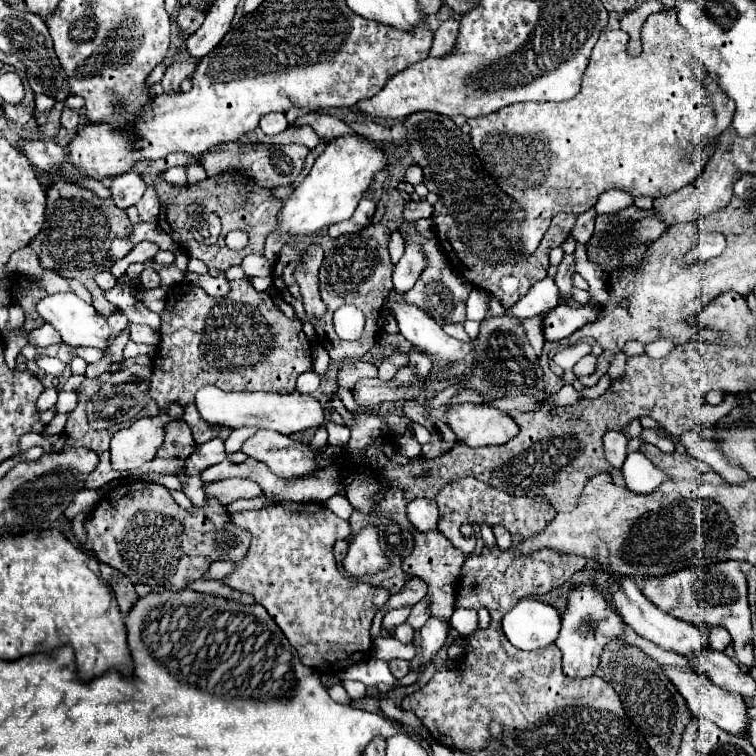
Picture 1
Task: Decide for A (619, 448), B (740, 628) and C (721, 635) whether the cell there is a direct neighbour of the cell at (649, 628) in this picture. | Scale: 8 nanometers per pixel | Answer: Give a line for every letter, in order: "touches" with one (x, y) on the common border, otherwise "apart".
A: apart
B: touches (668, 612)
C: touches (708, 638)

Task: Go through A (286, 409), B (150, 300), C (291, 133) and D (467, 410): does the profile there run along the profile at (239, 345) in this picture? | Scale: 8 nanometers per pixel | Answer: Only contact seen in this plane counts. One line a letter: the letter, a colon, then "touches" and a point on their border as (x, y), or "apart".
A: touches (229, 391)
B: touches (164, 305)
C: apart
D: apart

